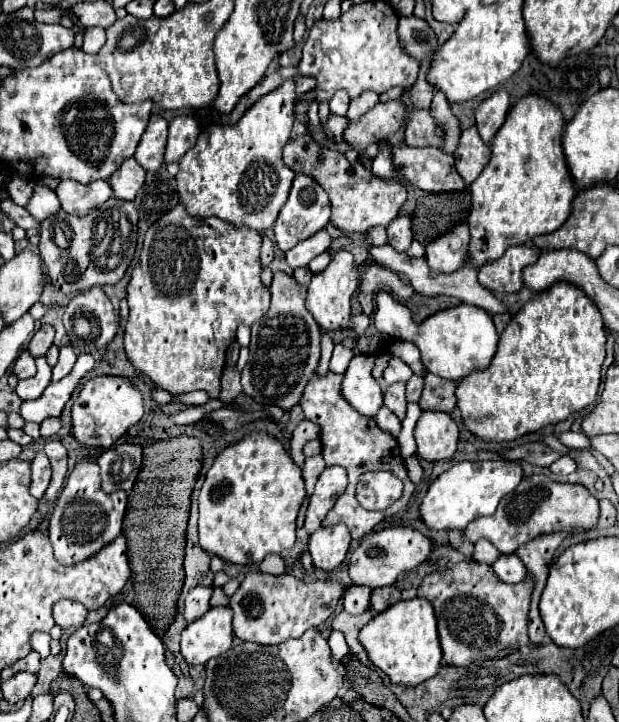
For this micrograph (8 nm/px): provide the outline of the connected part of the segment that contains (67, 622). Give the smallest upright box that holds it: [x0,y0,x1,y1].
[53,600,87,628]

